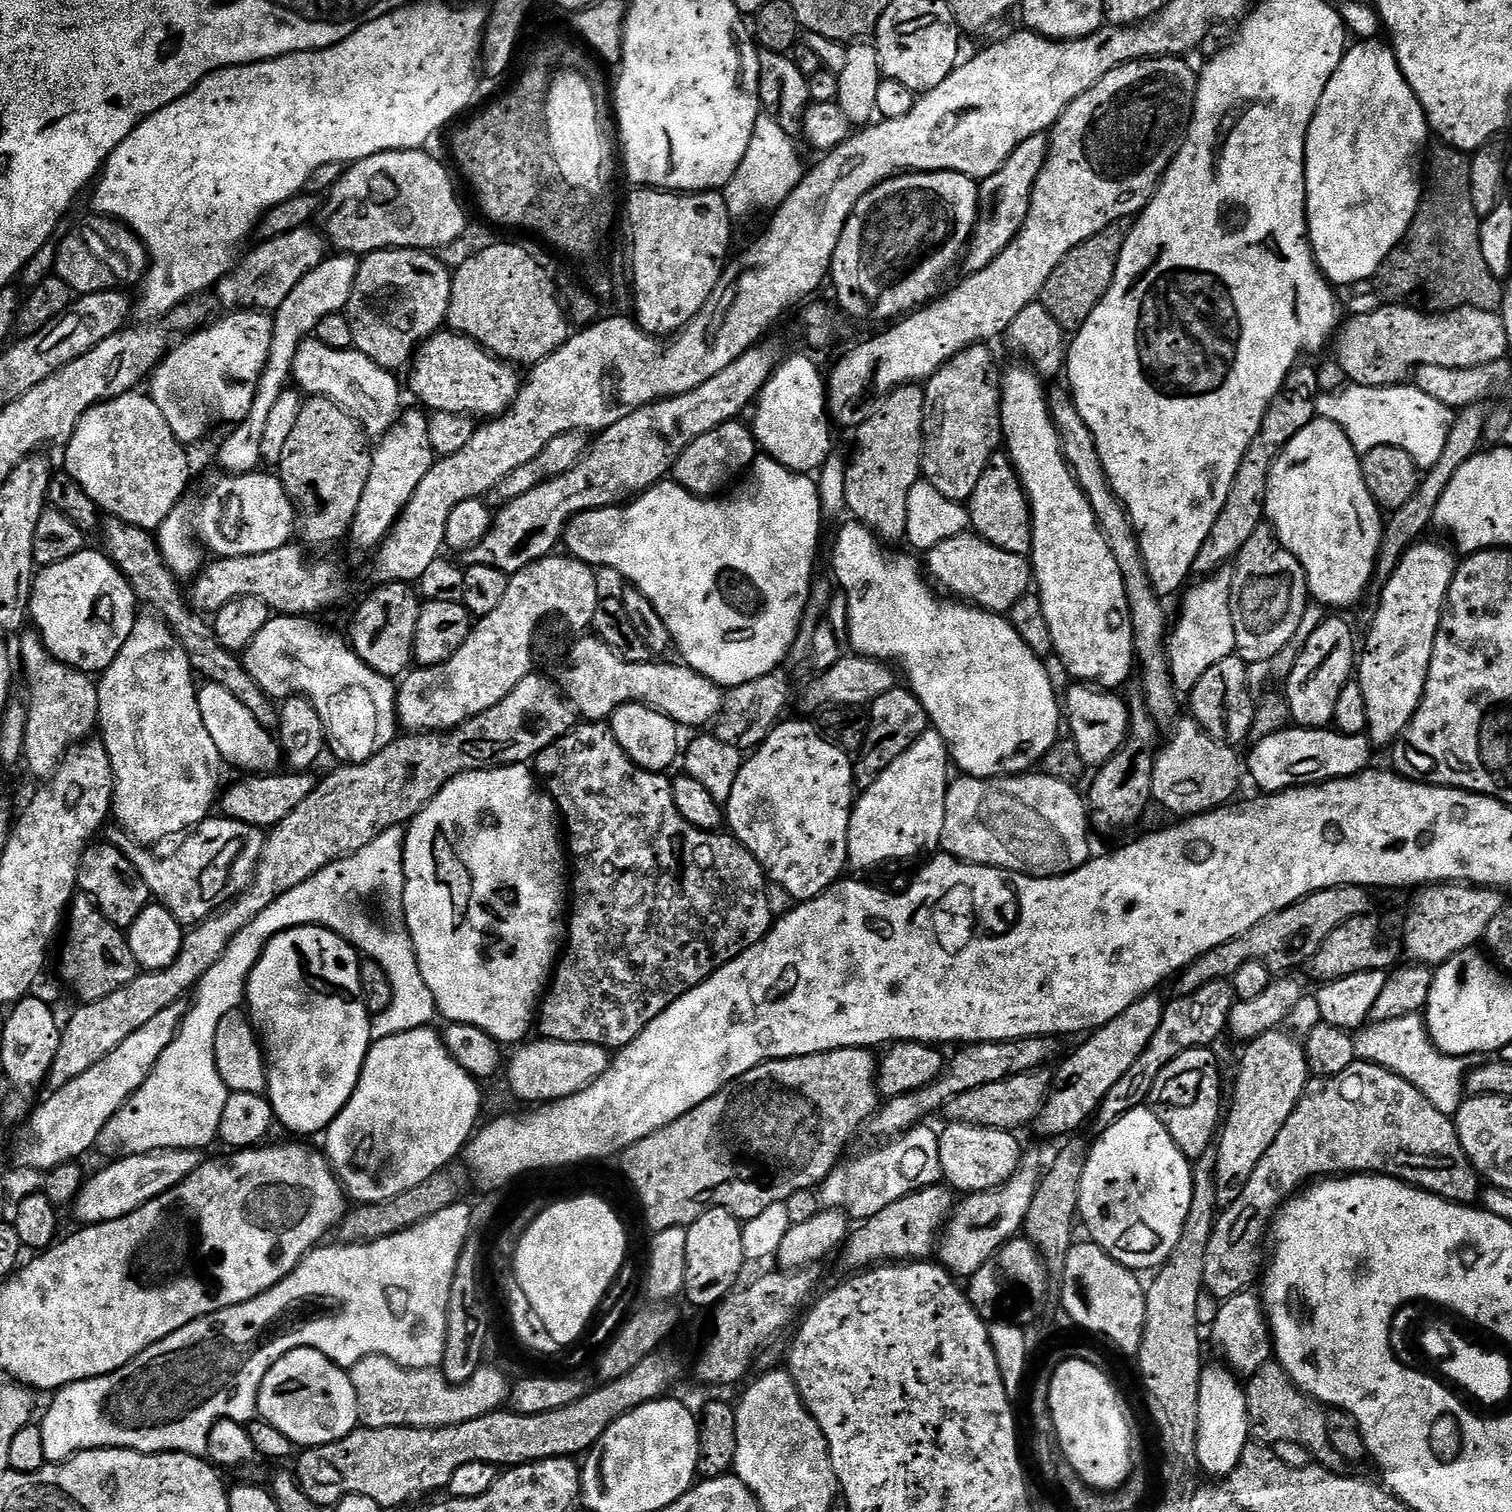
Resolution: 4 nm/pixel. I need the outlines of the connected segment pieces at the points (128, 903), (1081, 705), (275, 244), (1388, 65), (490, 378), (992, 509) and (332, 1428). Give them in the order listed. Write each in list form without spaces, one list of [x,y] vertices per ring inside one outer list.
[[[107,842],[87,845],[80,859],[76,882],[79,891],[90,897],[96,903],[96,909],[111,922],[114,927],[127,930],[132,923],[142,914],[142,910],[148,907],[153,899],[152,891],[146,886],[146,878],[138,874],[134,862],[122,854],[114,845]]]
[[[1083,682],[1071,685],[1068,697],[1063,697],[1062,708],[1066,713],[1066,728],[1070,739],[1078,748],[1082,762],[1087,766],[1101,766],[1119,750],[1128,737],[1129,705],[1112,690],[1101,690]]]
[[[310,226],[261,241],[258,246],[215,285],[214,293],[225,304],[225,309],[275,312],[298,282],[320,264],[328,252],[325,237]]]
[[[1361,39],[1352,48],[1345,51],[1340,65],[1326,82],[1322,90],[1322,98],[1316,103],[1316,109],[1308,123],[1308,133],[1304,139],[1304,206],[1308,218],[1308,243],[1312,245],[1312,254],[1316,267],[1333,285],[1360,284],[1379,273],[1384,260],[1400,245],[1402,238],[1408,233],[1410,222],[1420,205],[1422,195],[1422,153],[1425,151],[1430,129],[1424,117],[1422,106],[1414,94],[1414,90],[1406,82],[1402,70],[1398,66],[1396,56],[1387,43],[1379,44],[1379,39]]]
[[[441,330],[436,332],[429,340],[424,341],[416,349],[415,356],[410,361],[410,373],[408,384],[412,387],[412,392],[425,404],[425,409],[432,412],[449,412],[459,416],[477,418],[495,418],[504,415],[508,407],[516,400],[516,395],[520,392],[522,376],[519,376],[515,367],[509,366],[505,361],[499,360],[491,352],[469,338],[461,336],[458,332],[451,330]]]
[[[997,454],[986,462],[986,470],[982,470],[982,478],[978,478],[978,486],[974,486],[974,494],[966,507],[975,535],[1010,554],[1028,556],[1031,553],[1032,507],[1007,455]]]
[[[313,1348],[290,1350],[270,1366],[266,1378],[262,1378],[256,1407],[259,1419],[274,1430],[282,1430],[301,1449],[338,1442],[360,1424],[358,1394],[354,1394],[351,1375]]]

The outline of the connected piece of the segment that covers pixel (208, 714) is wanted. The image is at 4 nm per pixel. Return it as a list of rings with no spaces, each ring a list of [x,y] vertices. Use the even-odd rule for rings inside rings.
[[[211,682],[199,685],[196,697],[202,710],[202,722],[206,730],[210,730],[210,738],[214,738],[214,746],[218,746],[221,761],[233,764],[236,768],[254,774],[272,774],[279,769],[282,762],[282,749],[271,731],[262,727],[250,710],[226,690],[226,686],[218,686]]]

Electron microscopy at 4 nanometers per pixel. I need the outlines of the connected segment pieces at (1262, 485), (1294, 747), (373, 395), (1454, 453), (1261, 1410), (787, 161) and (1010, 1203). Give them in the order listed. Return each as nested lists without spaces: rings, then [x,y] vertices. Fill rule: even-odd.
[[[1295,366],[1286,374],[1278,394],[1274,394],[1274,398],[1270,398],[1270,406],[1266,406],[1258,434],[1254,434],[1246,454],[1242,454],[1242,462],[1238,462],[1238,474],[1234,474],[1234,482],[1230,482],[1230,494],[1226,494],[1226,506],[1222,506],[1218,518],[1214,518],[1214,526],[1210,526],[1206,542],[1202,542],[1198,558],[1194,558],[1193,573],[1211,574],[1217,568],[1235,561],[1242,546],[1246,546],[1250,534],[1254,534],[1254,530],[1265,523],[1264,503],[1270,470],[1281,450],[1288,445],[1288,440],[1294,438],[1294,434],[1298,434],[1298,430],[1305,428],[1310,421],[1317,419],[1316,398],[1319,392],[1315,367]]]
[[[1287,726],[1280,732],[1270,734],[1261,741],[1251,745],[1252,753],[1246,756],[1246,772],[1252,775],[1254,783],[1264,794],[1285,792],[1287,788],[1302,788],[1305,784],[1323,784],[1325,780],[1338,780],[1345,776],[1357,776],[1359,772],[1369,767],[1368,759],[1374,751],[1367,735],[1344,736],[1342,733],[1328,728],[1301,728]]]
[[[315,338],[300,343],[292,363],[292,380],[300,383],[301,393],[321,396],[342,406],[372,438],[385,436],[402,411],[400,384],[392,376],[395,375],[389,369],[378,366],[378,362],[366,358],[366,354],[353,347],[334,350],[330,346],[322,346],[322,342]]]
[[[1476,406],[1459,409],[1458,415],[1452,421],[1450,434],[1446,438],[1446,450],[1442,450],[1442,456],[1438,458],[1438,462],[1434,462],[1434,466],[1423,473],[1419,488],[1416,489],[1414,494],[1410,494],[1410,502],[1406,502],[1406,506],[1391,509],[1389,516],[1392,517],[1387,517],[1384,533],[1380,539],[1380,549],[1374,566],[1372,583],[1369,584],[1368,591],[1360,599],[1354,612],[1354,615],[1356,615],[1354,628],[1357,633],[1367,634],[1371,630],[1376,611],[1380,605],[1380,594],[1384,590],[1384,584],[1394,574],[1394,570],[1400,559],[1404,557],[1405,552],[1423,537],[1420,535],[1427,528],[1431,529],[1433,527],[1432,515],[1450,482],[1450,478],[1454,478],[1456,471],[1470,457],[1481,451],[1483,444],[1480,443],[1484,440],[1484,416],[1480,411],[1481,409]]]
[[[1279,1362],[1263,1364],[1256,1373],[1247,1377],[1244,1393],[1248,1407],[1248,1431],[1253,1441],[1265,1446],[1294,1442],[1297,1446],[1310,1450],[1313,1461],[1319,1467],[1341,1474],[1349,1471],[1348,1461],[1336,1453],[1334,1446],[1330,1446],[1325,1409],[1293,1382]]]
[[[762,114],[754,126],[754,136],[750,138],[750,146],[746,146],[746,154],[734,170],[734,178],[722,189],[722,195],[733,221],[740,222],[763,208],[775,210],[781,202],[800,185],[806,171],[806,164],[800,161],[796,153],[793,137],[787,136],[776,123],[775,117]]]
[[[1025,1155],[1020,1169],[1003,1188],[991,1188],[988,1192],[973,1192],[955,1205],[948,1223],[938,1241],[938,1260],[953,1276],[969,1278],[1004,1244],[1013,1239],[1023,1229],[1024,1220],[1032,1205],[1034,1194],[1040,1185],[1042,1168],[1036,1156]]]

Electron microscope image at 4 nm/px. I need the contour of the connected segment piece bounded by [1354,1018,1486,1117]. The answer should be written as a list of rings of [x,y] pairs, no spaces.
[[[1423,1019],[1411,1022],[1391,1020],[1381,1024],[1369,1023],[1355,1033],[1356,1059],[1365,1064],[1377,1064],[1402,1077],[1410,1086],[1417,1088],[1442,1114],[1455,1117],[1457,1110],[1464,1105],[1466,1093],[1464,1082],[1476,1068],[1486,1063],[1483,1055],[1447,1056],[1432,1045]]]

